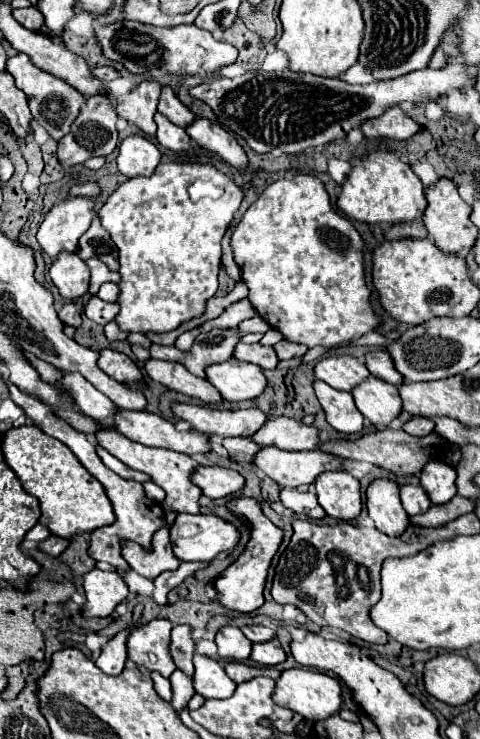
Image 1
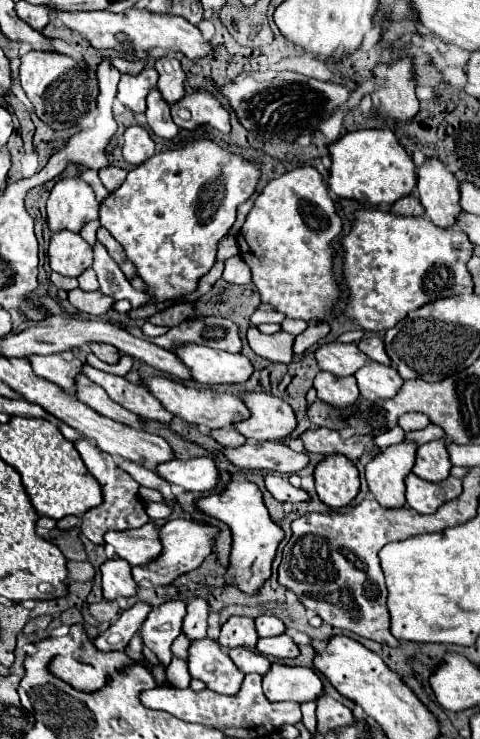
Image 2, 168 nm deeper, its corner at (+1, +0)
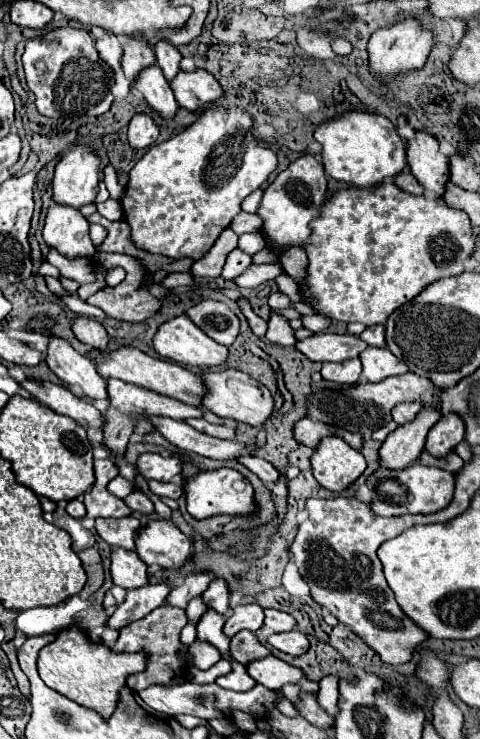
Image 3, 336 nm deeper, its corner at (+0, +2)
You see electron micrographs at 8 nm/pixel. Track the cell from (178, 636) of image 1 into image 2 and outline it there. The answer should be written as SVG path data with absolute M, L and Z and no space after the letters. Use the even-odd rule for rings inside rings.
M193 598L187 606L187 616L183 622L183 632L189 636L189 640L199 640L207 636L207 618L209 618L209 606L203 598Z

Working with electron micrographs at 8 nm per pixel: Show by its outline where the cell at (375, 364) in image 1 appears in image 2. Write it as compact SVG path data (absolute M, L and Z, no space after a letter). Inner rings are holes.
M369 336L369 338L363 338L359 342L359 350L365 352L371 360L375 362L381 362L381 364L391 364L387 352L385 352L385 346L383 346L383 340L379 336Z

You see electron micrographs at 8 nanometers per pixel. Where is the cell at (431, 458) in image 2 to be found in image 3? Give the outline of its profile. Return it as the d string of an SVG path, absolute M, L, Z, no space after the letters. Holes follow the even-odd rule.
M458 416L440 418L428 432L424 450L434 458L444 458L464 440L464 422Z

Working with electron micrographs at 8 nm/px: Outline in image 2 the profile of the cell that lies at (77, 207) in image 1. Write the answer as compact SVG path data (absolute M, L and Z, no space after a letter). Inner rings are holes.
M79 176L63 178L53 186L53 190L47 198L47 220L49 220L49 228L53 232L63 230L63 228L67 228L71 232L79 232L83 228L83 224L87 224L89 220L95 220L97 216L99 216L99 202L95 200L91 186L87 182L83 182Z

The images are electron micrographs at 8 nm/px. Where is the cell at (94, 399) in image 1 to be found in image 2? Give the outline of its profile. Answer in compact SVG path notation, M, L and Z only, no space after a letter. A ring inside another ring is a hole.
M31 354L27 356L27 360L39 378L53 382L67 392L75 392L75 376L81 372L83 366L81 360L73 358L71 362L67 362L61 358L61 354L49 354L49 356Z

